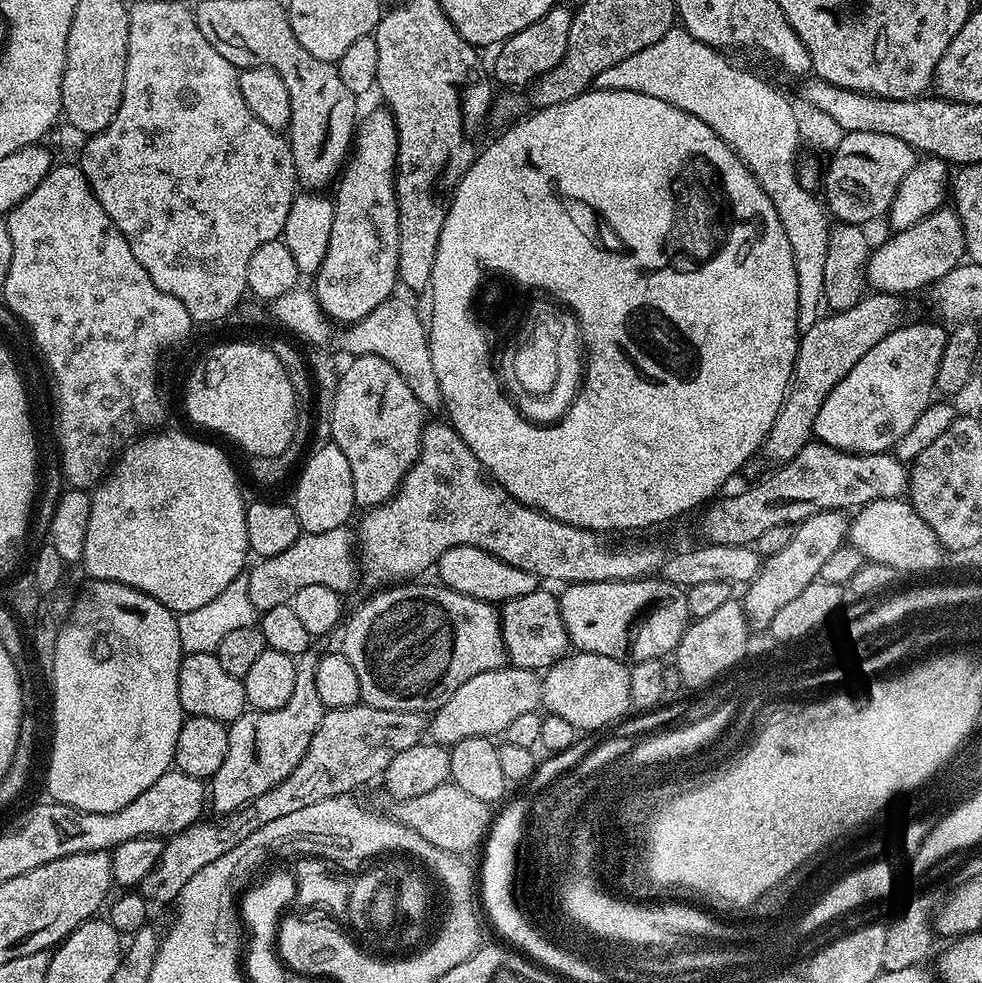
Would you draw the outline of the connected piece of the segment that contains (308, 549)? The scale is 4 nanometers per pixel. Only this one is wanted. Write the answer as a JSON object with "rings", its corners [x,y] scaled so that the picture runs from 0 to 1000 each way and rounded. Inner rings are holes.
{"rings":[[[354,535],[327,542],[310,541],[301,548],[299,555],[287,560],[287,564],[270,566],[262,569],[260,573],[252,579],[251,585],[255,596],[255,612],[259,612],[262,624],[294,613],[299,604],[308,600],[308,596],[336,596],[336,600],[353,604],[363,590],[363,584],[365,586],[360,541]]]}

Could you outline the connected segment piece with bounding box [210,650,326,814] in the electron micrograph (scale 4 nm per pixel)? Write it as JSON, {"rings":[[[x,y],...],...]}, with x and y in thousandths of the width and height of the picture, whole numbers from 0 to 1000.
{"rings":[[[321,662],[310,663],[301,671],[301,689],[299,690],[299,706],[295,706],[295,714],[283,722],[262,724],[251,722],[232,741],[232,762],[230,775],[222,779],[222,783],[214,791],[214,822],[220,828],[231,828],[242,824],[247,818],[255,818],[263,808],[271,808],[271,804],[279,804],[283,796],[287,796],[308,775],[308,767],[312,767],[312,759],[316,759],[316,751],[320,751],[320,743],[328,734],[332,723],[328,710],[324,710],[324,697],[320,694],[320,686],[324,682],[326,667]]]}

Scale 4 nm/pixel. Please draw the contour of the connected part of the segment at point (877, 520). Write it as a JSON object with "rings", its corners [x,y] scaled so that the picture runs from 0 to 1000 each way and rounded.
{"rings":[[[921,507],[890,509],[880,514],[867,526],[864,549],[874,560],[878,560],[881,571],[899,572],[913,584],[949,582],[957,574],[957,548]]]}

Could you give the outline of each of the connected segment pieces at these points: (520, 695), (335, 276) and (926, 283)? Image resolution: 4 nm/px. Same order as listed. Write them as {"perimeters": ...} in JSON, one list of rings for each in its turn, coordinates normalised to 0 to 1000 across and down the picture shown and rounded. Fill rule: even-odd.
{"perimeters":[[[[514,678],[495,686],[483,686],[479,694],[470,694],[458,710],[445,720],[438,732],[438,749],[443,756],[459,759],[470,751],[508,750],[531,726],[540,726],[551,719],[551,689],[535,680]]],[[[386,108],[375,119],[366,123],[360,139],[360,154],[355,158],[352,164],[352,172],[349,174],[348,180],[341,188],[342,199],[340,198],[340,230],[336,230],[336,246],[332,249],[332,262],[328,262],[328,271],[322,276],[320,282],[320,300],[326,309],[326,314],[333,319],[335,326],[346,332],[364,330],[369,323],[373,323],[373,319],[377,319],[385,311],[389,311],[389,307],[400,304],[402,293],[405,293],[407,280],[405,279],[405,205],[403,204],[403,158],[405,157],[405,132],[403,125],[399,119],[399,115],[394,109]]],[[[973,211],[956,212],[951,218],[931,226],[918,236],[908,236],[905,244],[884,262],[882,289],[889,298],[904,297],[920,302],[921,297],[937,297],[948,294],[967,275],[971,275],[983,263],[982,236]]]]}

